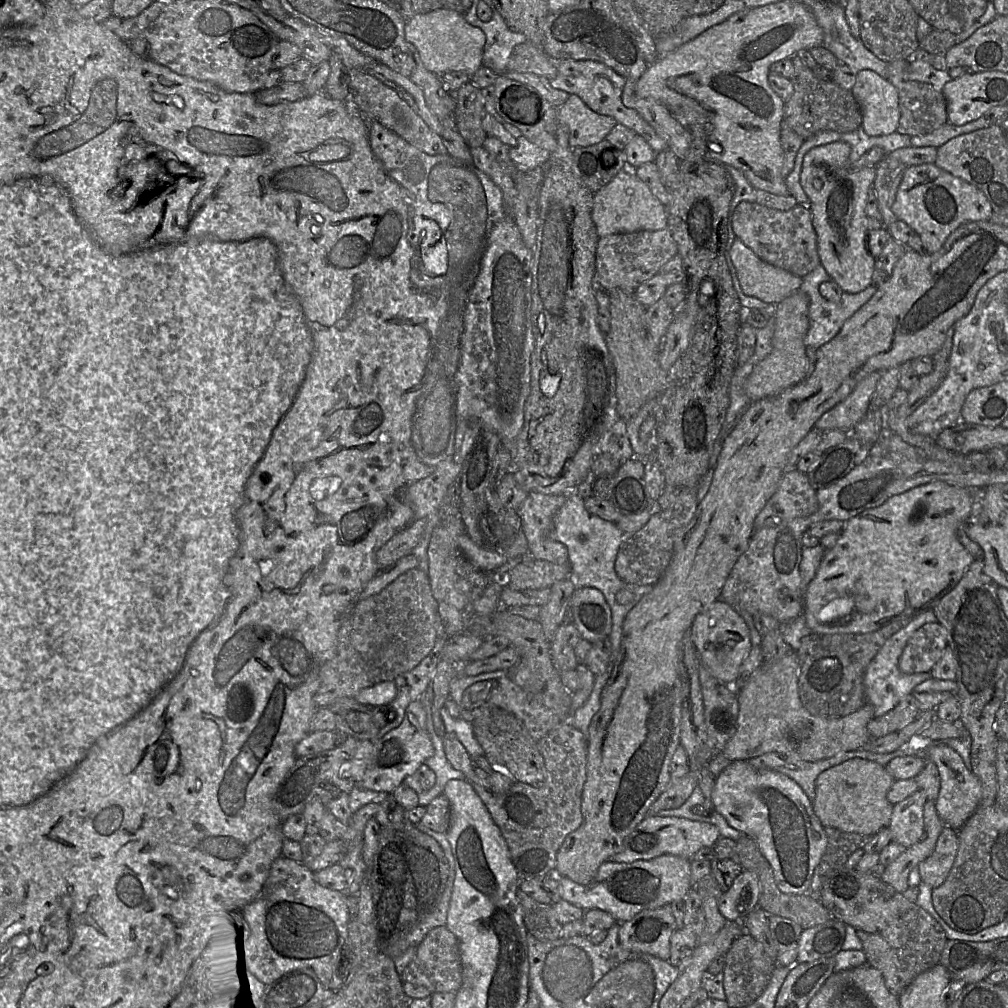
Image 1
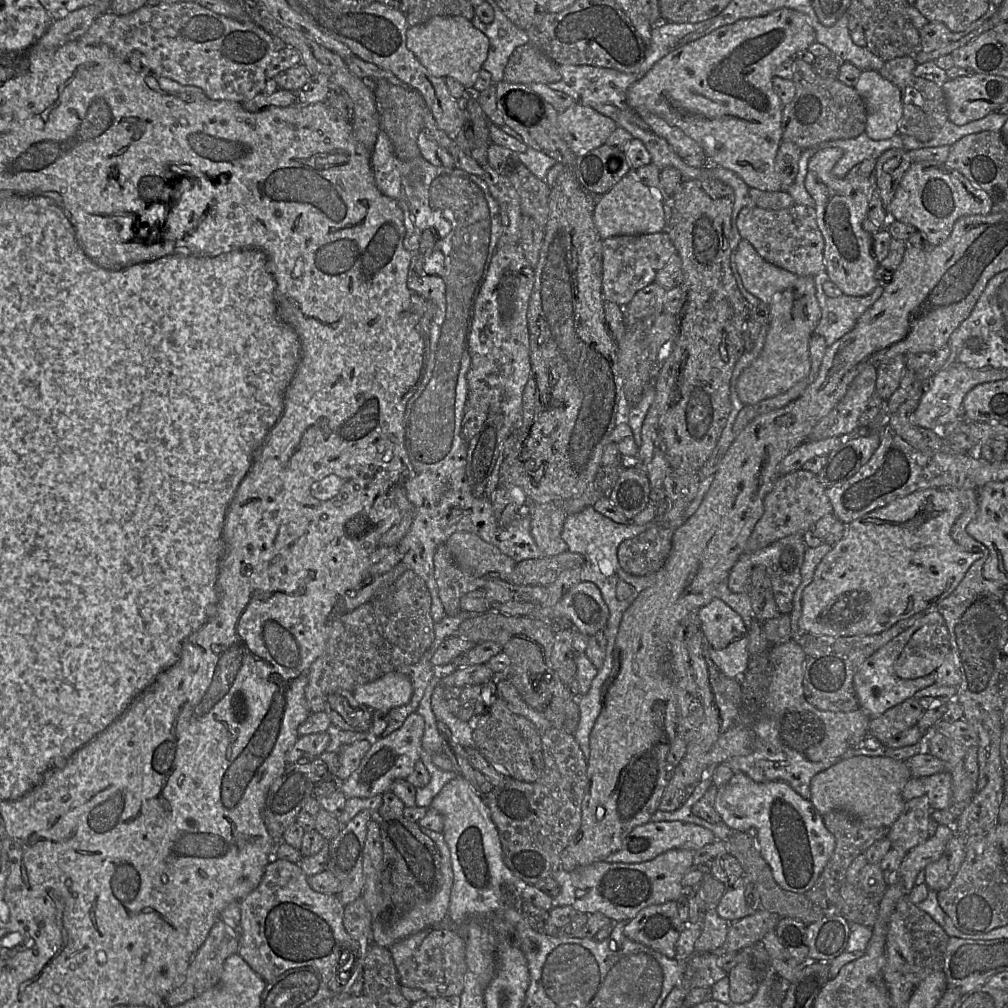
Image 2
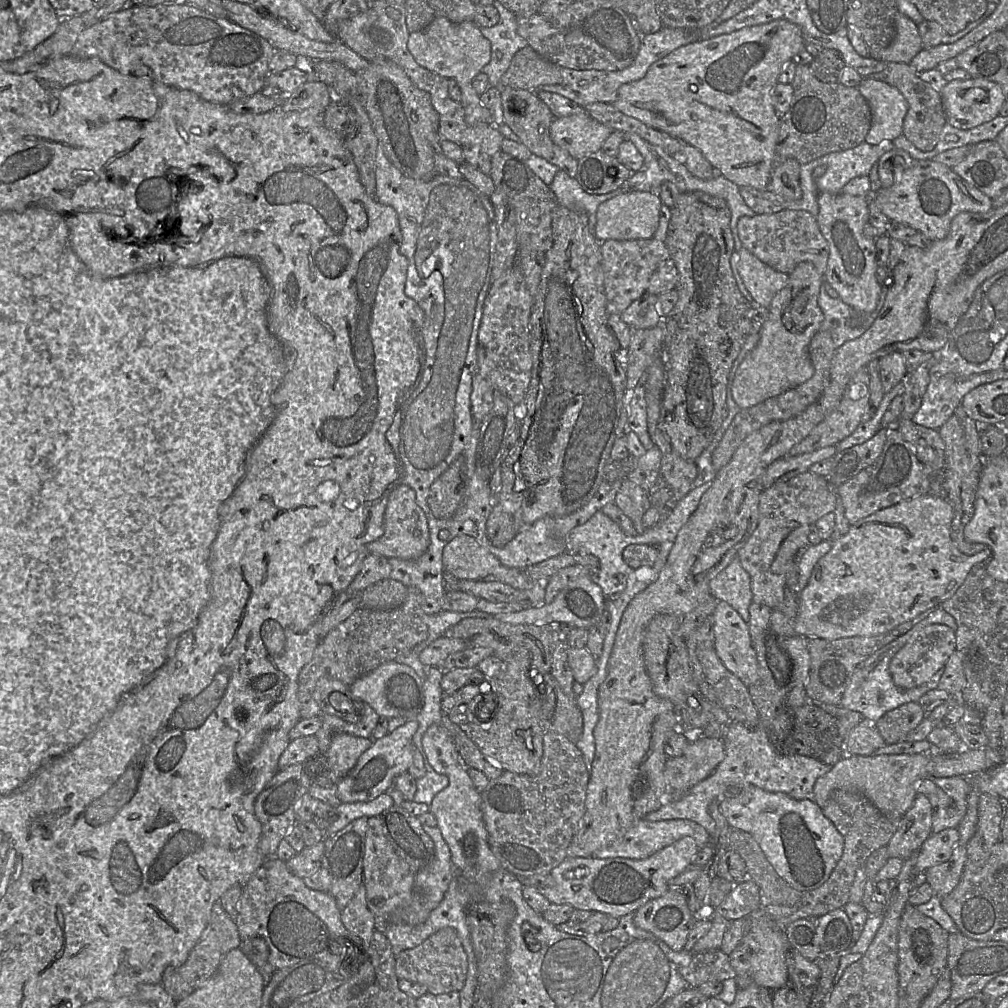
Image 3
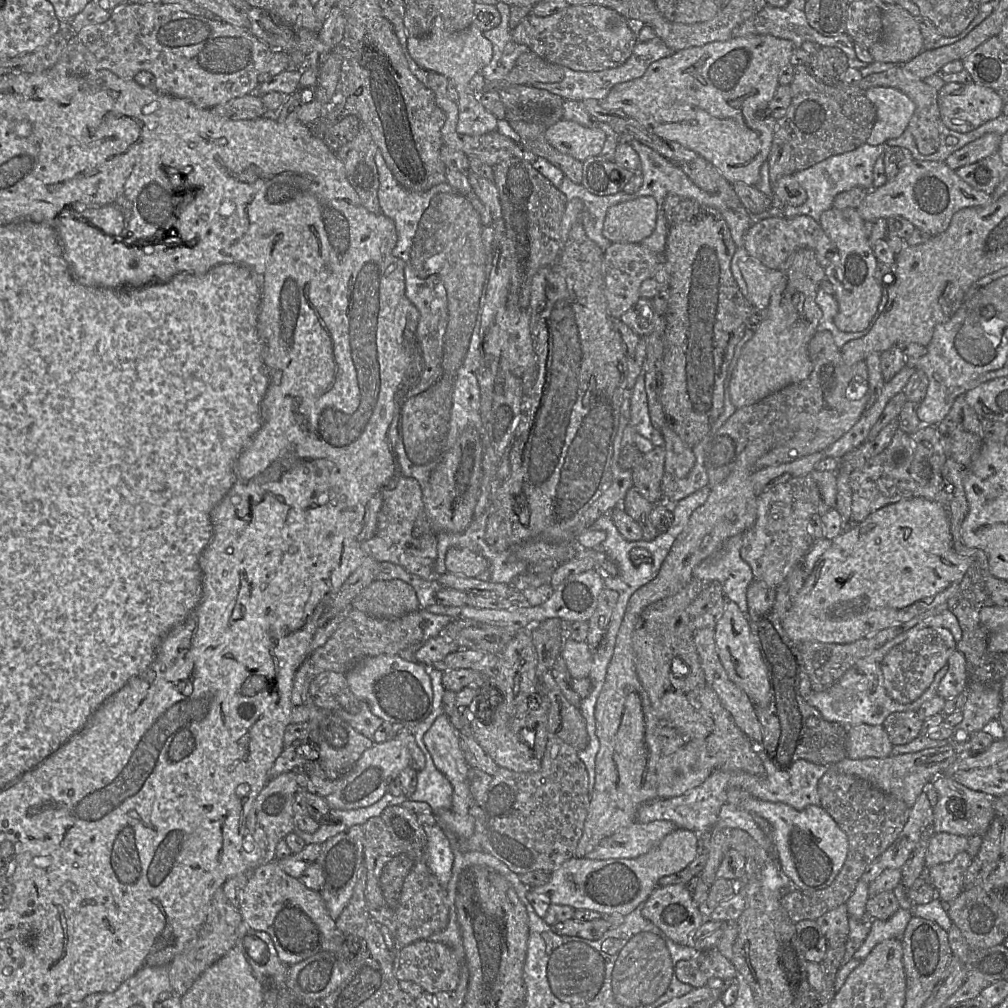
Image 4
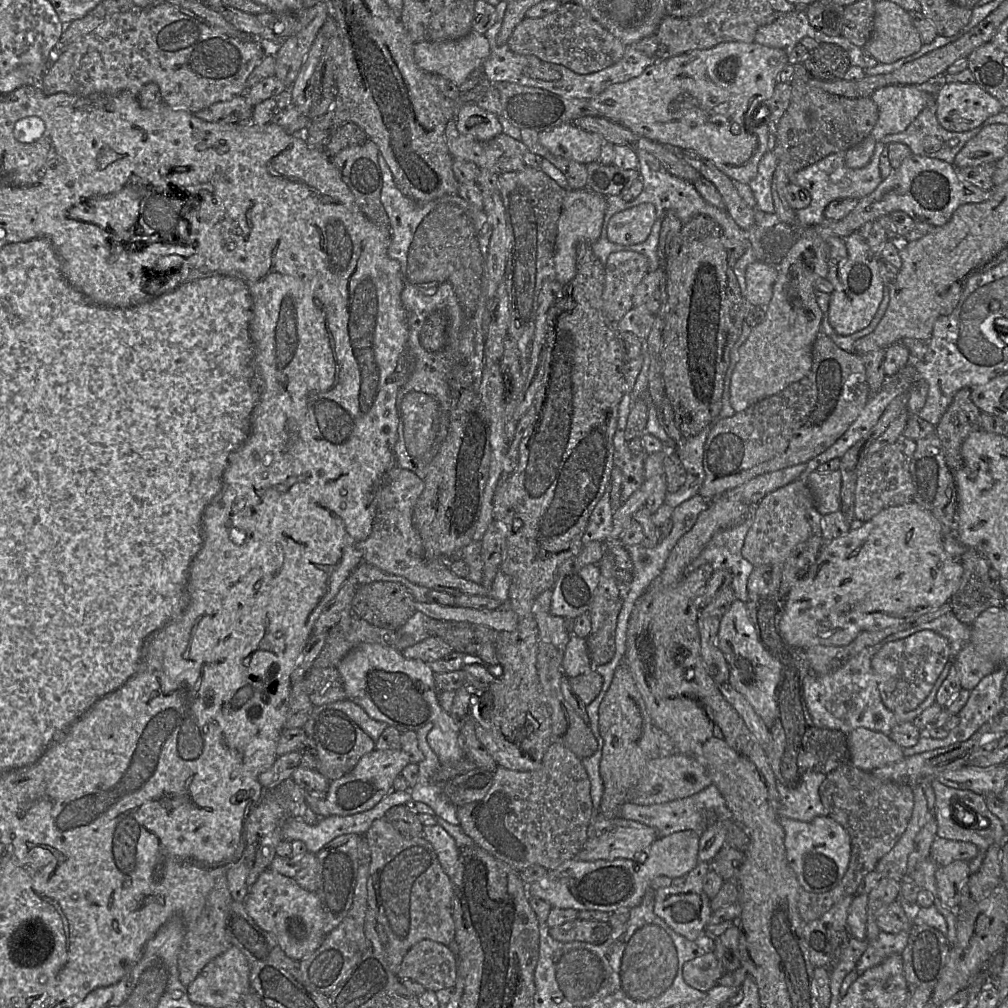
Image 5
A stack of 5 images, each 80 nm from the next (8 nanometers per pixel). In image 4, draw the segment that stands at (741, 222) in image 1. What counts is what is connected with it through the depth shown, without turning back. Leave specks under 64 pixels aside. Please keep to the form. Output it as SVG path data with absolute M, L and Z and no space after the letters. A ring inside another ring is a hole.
M810 216L771 217L753 225L744 235L744 248L750 257L760 261L765 266L780 270L789 256L800 248L809 248L815 252L818 263L826 269L835 258L837 248L826 235L818 221Z

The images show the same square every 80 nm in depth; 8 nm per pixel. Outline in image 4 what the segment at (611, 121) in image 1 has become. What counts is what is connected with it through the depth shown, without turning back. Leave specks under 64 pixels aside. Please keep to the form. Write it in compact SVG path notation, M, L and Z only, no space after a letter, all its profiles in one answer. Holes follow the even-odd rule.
M561 119L547 128L545 137L560 152L583 162L601 154L607 132L601 128L586 127Z

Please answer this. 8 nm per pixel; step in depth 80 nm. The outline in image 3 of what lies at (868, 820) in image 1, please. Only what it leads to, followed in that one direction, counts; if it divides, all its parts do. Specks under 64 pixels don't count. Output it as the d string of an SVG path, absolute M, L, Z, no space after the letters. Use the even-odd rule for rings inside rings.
M931 753L844 756L815 781L814 802L822 808L834 790L848 789L864 795L887 818L902 818L913 805L918 783L929 777L930 759Z

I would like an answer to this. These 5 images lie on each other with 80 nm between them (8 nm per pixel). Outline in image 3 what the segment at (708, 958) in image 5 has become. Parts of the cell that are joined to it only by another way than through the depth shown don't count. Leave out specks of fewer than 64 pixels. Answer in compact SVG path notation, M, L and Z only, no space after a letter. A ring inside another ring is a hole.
M721 950L693 954L690 964L680 968L679 973L693 989L707 982L722 983L736 977L728 956Z

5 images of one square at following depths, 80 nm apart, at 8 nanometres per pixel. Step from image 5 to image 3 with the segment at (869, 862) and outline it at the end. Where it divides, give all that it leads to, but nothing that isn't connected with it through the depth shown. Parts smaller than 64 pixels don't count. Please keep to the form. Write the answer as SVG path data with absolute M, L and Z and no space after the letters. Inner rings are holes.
M836 789L822 807L828 818L844 838L843 854L829 878L818 888L802 892L801 899L793 906L763 906L767 915L781 929L798 919L814 919L835 909L843 909L849 902L850 890L856 871L865 865L869 855L880 847L887 846L897 831L901 818L889 819L864 795L848 789Z

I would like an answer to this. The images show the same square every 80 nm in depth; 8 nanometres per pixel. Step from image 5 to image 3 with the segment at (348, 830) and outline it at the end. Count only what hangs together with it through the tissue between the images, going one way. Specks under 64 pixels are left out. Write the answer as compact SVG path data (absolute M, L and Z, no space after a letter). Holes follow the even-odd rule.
M386 793L370 802L341 803L336 808L335 821L324 831L324 839L334 836L357 818L380 817L385 810L393 805L395 805L393 799Z

